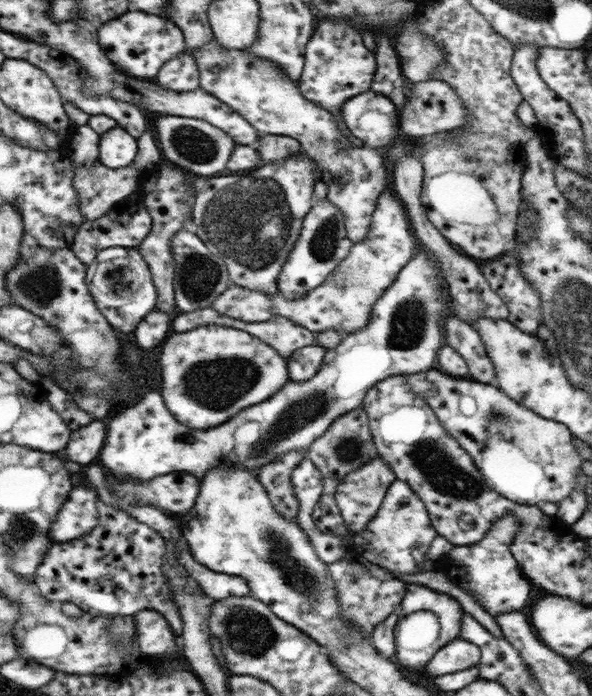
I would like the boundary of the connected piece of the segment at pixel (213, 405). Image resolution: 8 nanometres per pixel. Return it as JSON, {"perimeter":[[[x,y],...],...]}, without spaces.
{"perimeter":[[[204,325],[190,331],[170,334],[163,341],[162,354],[158,360],[162,374],[162,400],[166,408],[190,428],[208,429],[221,426],[252,405],[252,400],[264,402],[289,381],[287,360],[269,344],[242,329]]]}

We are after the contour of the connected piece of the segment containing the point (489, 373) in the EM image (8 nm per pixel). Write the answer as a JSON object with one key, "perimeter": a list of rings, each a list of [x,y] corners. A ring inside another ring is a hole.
{"perimeter":[[[453,313],[444,316],[445,344],[454,348],[468,364],[468,377],[484,384],[495,384],[496,371],[476,329]]]}

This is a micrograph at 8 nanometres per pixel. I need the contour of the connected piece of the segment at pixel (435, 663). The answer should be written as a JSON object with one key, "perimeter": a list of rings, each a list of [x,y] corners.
{"perimeter":[[[456,638],[438,649],[426,665],[426,672],[432,678],[442,674],[460,672],[479,664],[480,647],[468,640]]]}

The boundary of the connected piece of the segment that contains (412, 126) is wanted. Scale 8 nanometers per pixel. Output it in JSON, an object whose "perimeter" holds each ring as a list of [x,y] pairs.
{"perimeter":[[[426,80],[418,84],[408,83],[406,104],[400,114],[400,128],[406,137],[422,137],[462,128],[466,125],[466,107],[454,87],[441,80]]]}

